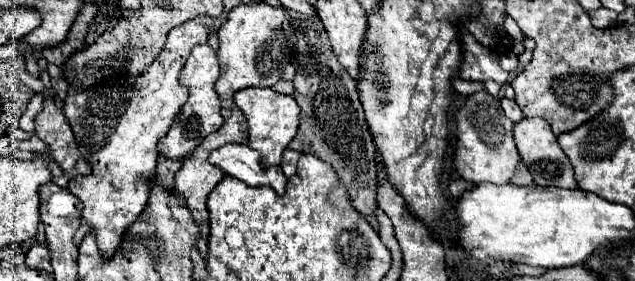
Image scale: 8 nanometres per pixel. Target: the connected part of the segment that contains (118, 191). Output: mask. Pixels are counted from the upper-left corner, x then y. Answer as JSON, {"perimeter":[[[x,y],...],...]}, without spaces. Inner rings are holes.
{"perimeter":[[[201,16],[189,20],[189,23],[183,23],[181,27],[175,27],[167,37],[167,45],[163,47],[163,51],[157,55],[157,59],[149,65],[149,69],[143,75],[115,75],[115,77],[99,81],[93,87],[73,87],[73,85],[69,87],[63,111],[73,127],[81,155],[89,159],[91,163],[91,173],[71,179],[67,189],[81,199],[83,203],[81,217],[91,225],[91,229],[97,231],[97,245],[105,257],[115,253],[129,225],[135,223],[139,213],[147,207],[149,183],[155,177],[157,155],[159,155],[157,143],[161,135],[169,131],[173,119],[177,117],[177,111],[181,111],[189,95],[189,89],[179,83],[179,75],[189,57],[189,51],[197,43],[205,43],[209,33],[217,31],[221,23],[223,23],[223,17],[213,19]],[[201,19],[205,19],[205,25],[200,22]]]}

